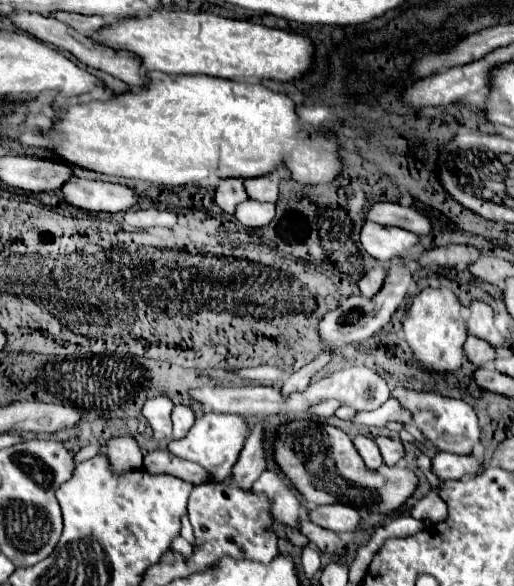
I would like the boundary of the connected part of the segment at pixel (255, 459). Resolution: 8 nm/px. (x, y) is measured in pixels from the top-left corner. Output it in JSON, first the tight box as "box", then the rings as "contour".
{"box":[232,422,266,490],"contour":[[[258,422],[252,428],[252,432],[250,432],[242,452],[240,452],[240,458],[238,458],[238,462],[236,462],[234,470],[232,470],[236,486],[240,486],[244,490],[252,488],[252,484],[258,480],[260,472],[264,472],[264,468],[266,468],[264,432],[266,432],[264,422]]]}

